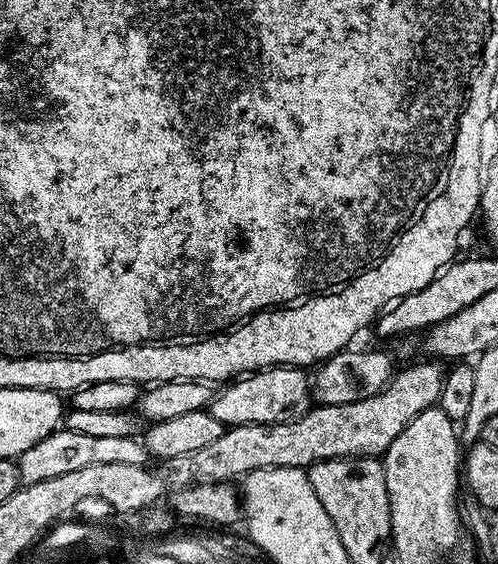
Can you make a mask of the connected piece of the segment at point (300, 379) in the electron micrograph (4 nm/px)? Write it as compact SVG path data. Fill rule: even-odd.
M265 367L263 371L245 374L235 381L229 382L223 388L225 391L221 395L220 392L213 394L206 410L210 413L210 417L216 418L226 429L238 425L274 425L294 421L307 411L311 411L314 406L312 385L309 376L304 375L307 374L299 367Z

